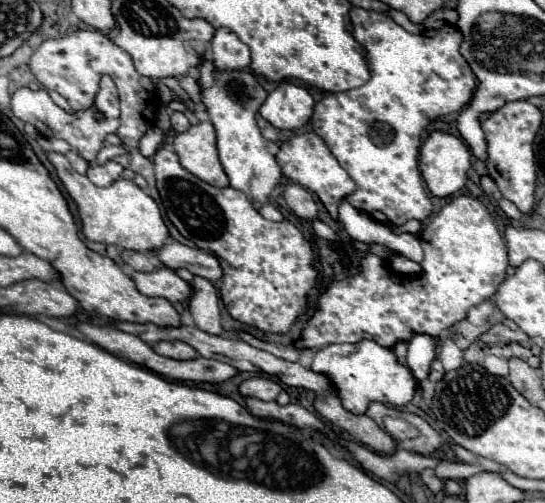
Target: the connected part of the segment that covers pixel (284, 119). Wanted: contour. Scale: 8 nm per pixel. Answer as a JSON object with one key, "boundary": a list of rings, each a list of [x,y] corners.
{"boundary":[[[281,84],[267,96],[259,114],[277,130],[295,130],[309,122],[313,98],[303,86]]]}

